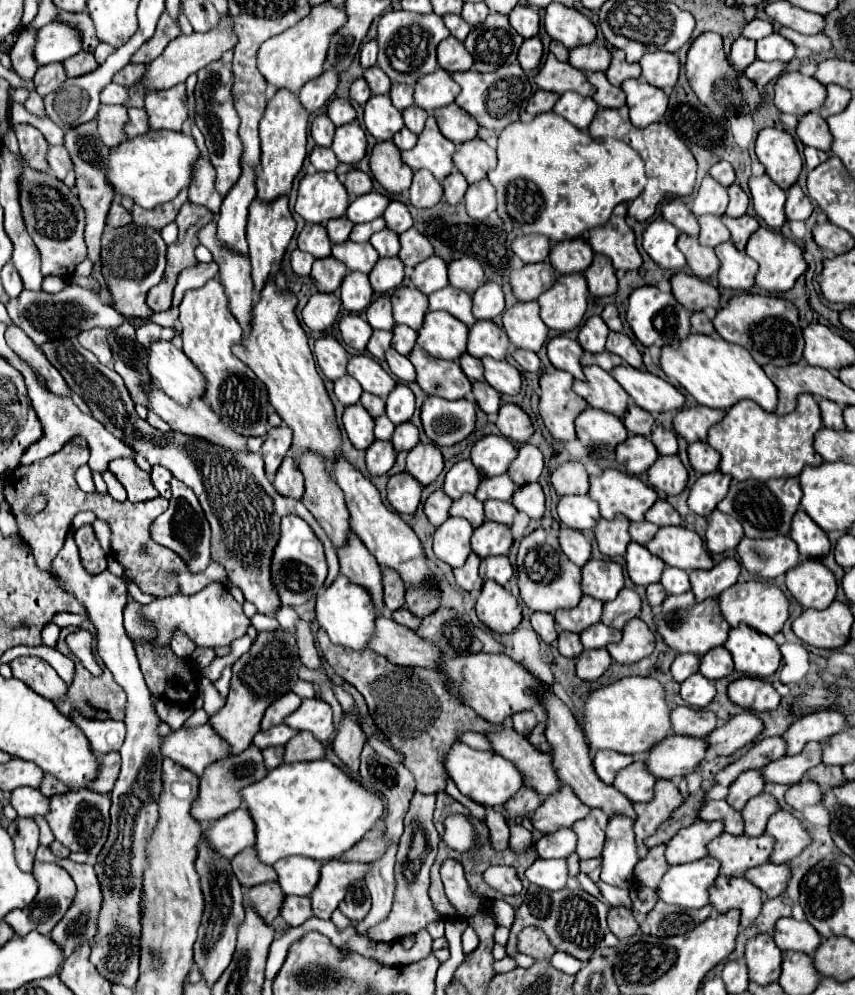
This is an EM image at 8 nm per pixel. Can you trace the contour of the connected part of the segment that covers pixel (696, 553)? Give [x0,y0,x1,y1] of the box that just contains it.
[646,527,714,571]

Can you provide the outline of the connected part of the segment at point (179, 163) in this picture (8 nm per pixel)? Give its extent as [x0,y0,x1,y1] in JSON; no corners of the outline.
[108,131,200,209]

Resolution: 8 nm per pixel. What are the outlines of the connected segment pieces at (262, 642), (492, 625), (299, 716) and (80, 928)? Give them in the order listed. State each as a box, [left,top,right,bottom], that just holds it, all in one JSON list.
[[208,629,300,755],[476,581,522,633],[284,699,334,741],[35,845,102,957]]

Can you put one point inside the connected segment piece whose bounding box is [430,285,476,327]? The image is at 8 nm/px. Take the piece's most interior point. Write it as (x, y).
(456, 302)

